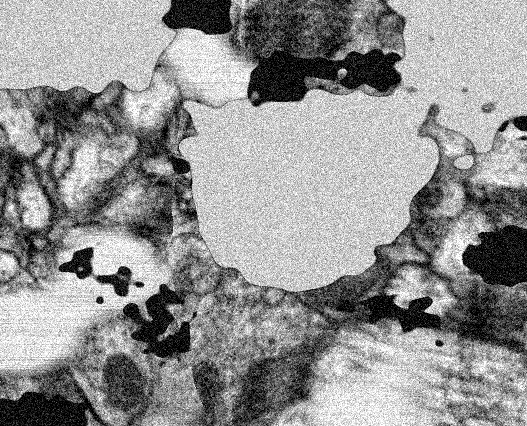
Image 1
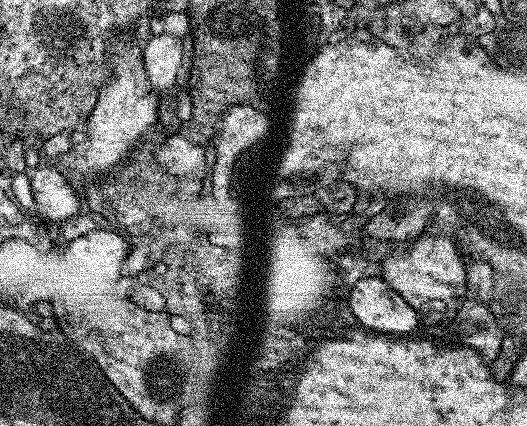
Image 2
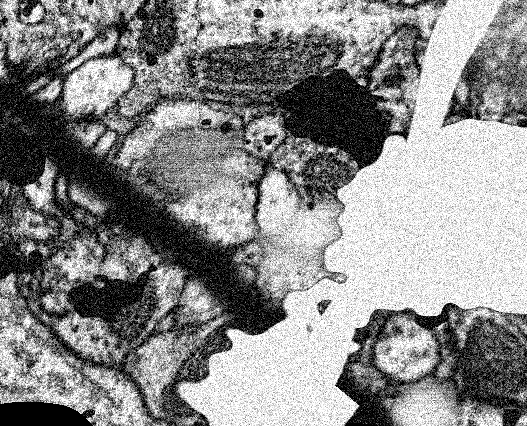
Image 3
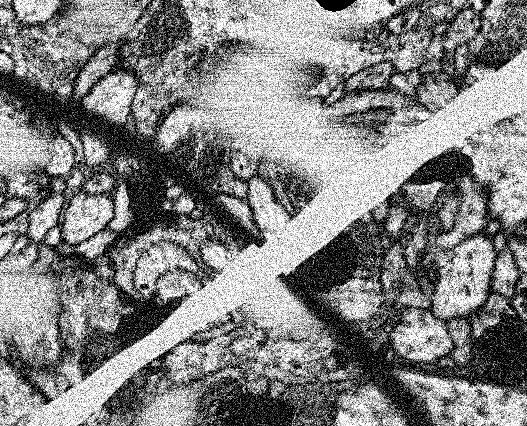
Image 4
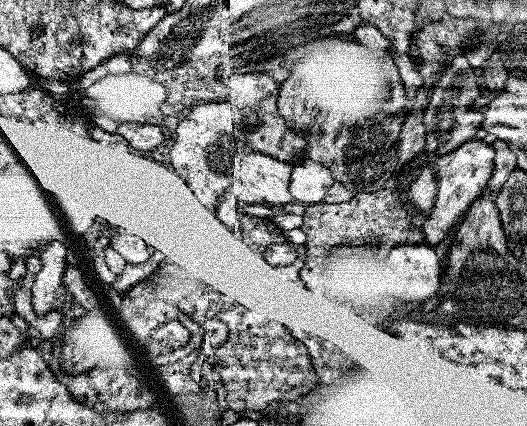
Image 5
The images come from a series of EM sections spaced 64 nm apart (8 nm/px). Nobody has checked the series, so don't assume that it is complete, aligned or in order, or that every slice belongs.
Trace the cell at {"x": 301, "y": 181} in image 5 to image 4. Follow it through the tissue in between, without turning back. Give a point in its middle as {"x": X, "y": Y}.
{"x": 271, "y": 216}

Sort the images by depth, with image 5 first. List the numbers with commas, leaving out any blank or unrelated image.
5, 3, 4, 1, 2

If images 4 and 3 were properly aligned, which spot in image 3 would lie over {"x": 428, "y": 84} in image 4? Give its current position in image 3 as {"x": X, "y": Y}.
{"x": 483, "y": 79}

